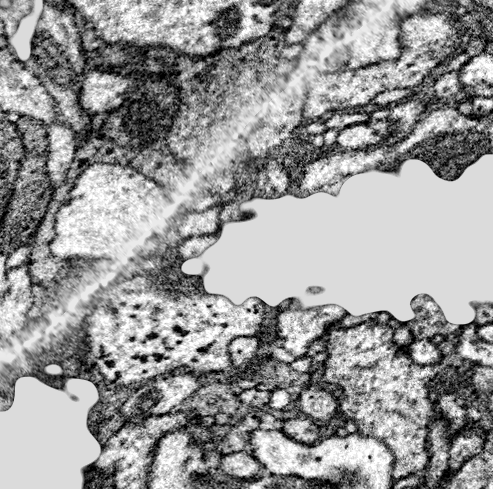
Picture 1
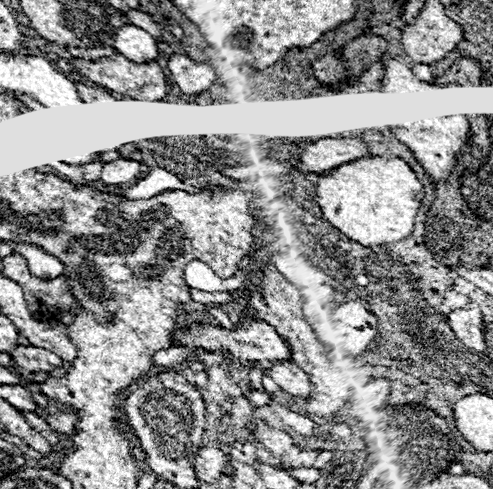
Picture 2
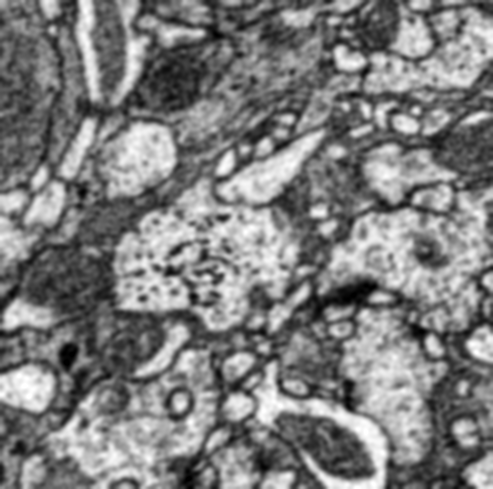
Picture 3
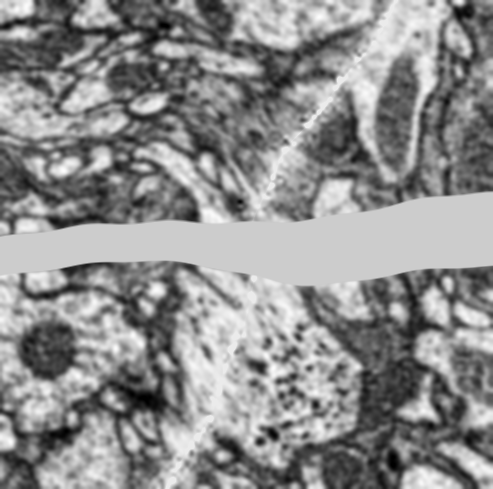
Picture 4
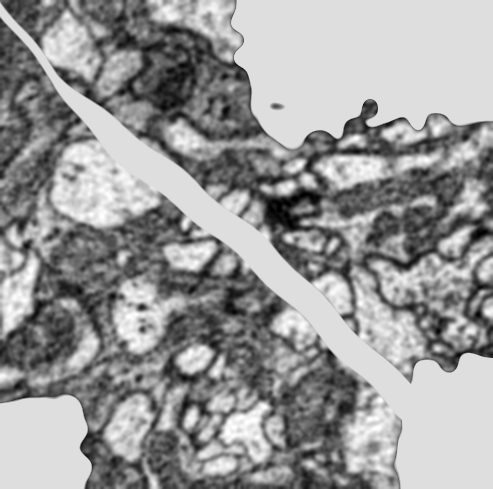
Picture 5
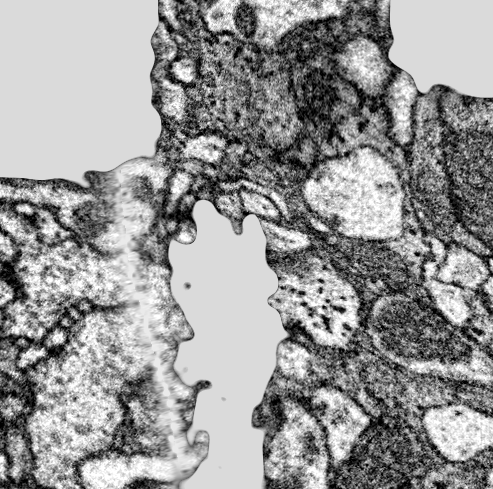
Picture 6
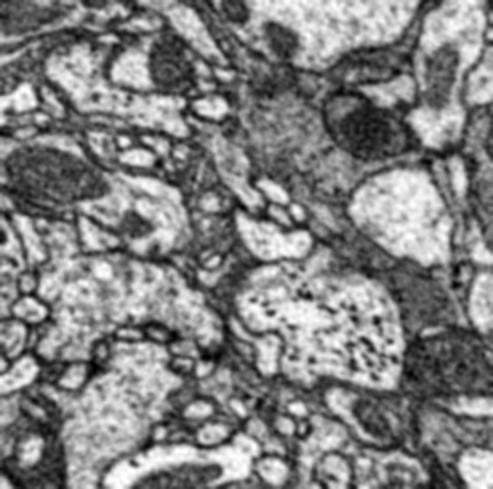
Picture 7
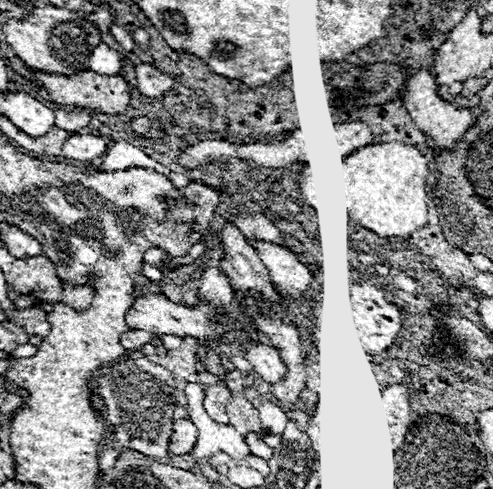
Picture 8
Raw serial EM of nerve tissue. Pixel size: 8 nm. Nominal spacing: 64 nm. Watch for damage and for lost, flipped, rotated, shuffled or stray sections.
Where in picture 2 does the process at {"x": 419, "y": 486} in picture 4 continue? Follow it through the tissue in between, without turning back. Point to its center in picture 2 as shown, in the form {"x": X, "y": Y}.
{"x": 488, "y": 424}

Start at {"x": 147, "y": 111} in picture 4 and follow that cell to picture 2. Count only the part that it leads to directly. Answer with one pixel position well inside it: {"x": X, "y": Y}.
{"x": 191, "y": 78}

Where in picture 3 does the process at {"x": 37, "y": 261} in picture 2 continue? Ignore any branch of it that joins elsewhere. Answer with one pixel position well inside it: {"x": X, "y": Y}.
{"x": 439, "y": 197}

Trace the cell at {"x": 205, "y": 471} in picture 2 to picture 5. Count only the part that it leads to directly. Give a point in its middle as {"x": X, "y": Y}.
{"x": 274, "y": 429}

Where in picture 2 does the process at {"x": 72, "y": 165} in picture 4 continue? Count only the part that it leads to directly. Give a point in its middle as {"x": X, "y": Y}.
{"x": 122, "y": 171}

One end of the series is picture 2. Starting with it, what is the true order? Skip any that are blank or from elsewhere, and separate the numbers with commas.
2, 8, 5, 6, 1, 7, 3, 4

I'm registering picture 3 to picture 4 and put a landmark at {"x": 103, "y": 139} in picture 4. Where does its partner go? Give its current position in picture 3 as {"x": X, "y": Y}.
{"x": 383, "y": 100}

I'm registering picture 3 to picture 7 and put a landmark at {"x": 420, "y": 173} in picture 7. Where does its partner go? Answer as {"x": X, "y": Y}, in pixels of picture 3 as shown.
{"x": 123, "y": 117}

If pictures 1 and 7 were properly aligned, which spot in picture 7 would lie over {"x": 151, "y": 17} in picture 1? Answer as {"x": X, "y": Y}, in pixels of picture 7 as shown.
{"x": 357, "y": 34}

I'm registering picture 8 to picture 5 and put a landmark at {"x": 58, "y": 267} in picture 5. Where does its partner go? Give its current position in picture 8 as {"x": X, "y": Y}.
{"x": 440, "y": 282}

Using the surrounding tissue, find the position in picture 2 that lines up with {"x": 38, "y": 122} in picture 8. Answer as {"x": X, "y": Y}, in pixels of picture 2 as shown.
{"x": 58, "y": 95}

